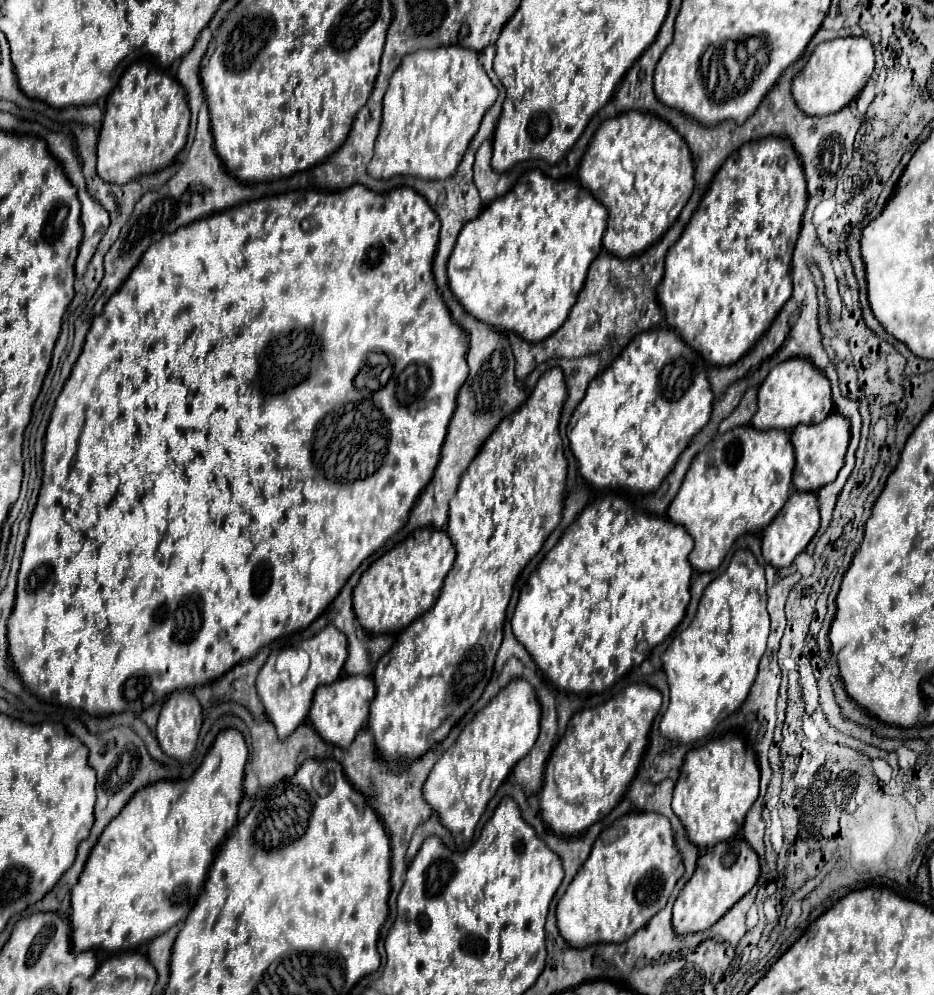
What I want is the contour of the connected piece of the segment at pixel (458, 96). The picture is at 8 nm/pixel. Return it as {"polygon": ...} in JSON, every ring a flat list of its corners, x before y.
{"polygon":[[440,46,434,50,416,50,402,58,402,64,390,78,388,90,384,94,382,124,374,146,374,158,368,164,368,174,372,178,394,178,394,176,418,176,444,180,456,172,468,142,476,134,484,112,496,102,498,90,482,70,478,54,462,46]]}

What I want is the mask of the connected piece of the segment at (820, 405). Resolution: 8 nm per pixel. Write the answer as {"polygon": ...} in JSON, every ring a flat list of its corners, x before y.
{"polygon":[[790,358,770,370,758,390,758,410,752,426,758,430,782,428,792,430,798,424,820,424,834,410,830,380,806,358]]}

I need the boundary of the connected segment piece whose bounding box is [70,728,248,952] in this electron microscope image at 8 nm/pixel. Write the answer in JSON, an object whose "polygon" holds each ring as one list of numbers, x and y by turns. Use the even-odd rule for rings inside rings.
{"polygon":[[226,728,216,736,200,768,190,780,162,780,148,784,148,788,142,788,136,792,136,796,132,796,132,800,122,808,120,816,116,816,116,820,112,820,112,824,108,824,108,828,102,832,86,860,76,888,72,888,70,924,74,952,92,948,134,948,150,942,154,936,164,934,188,916,200,896,216,852,236,824,246,760,248,748,244,736,234,728]]}

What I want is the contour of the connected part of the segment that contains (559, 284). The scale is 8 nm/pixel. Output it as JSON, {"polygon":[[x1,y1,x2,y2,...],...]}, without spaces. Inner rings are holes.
{"polygon":[[530,170,518,178,512,190,488,204,476,220,470,220,458,234,448,260,448,284,452,294,486,324,512,330,528,342,544,340,568,318,578,292,584,286,592,260,602,250,602,236,608,210,572,180,552,180,540,170]]}

